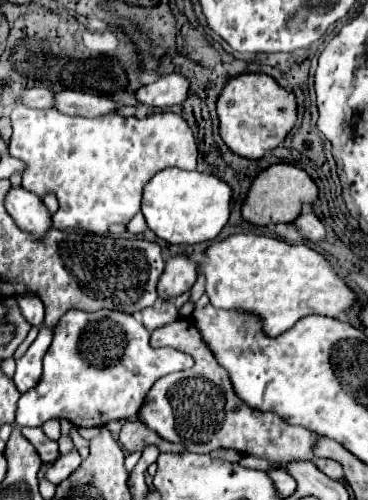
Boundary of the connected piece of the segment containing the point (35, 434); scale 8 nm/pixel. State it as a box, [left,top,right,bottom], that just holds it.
[23,427,59,463]

